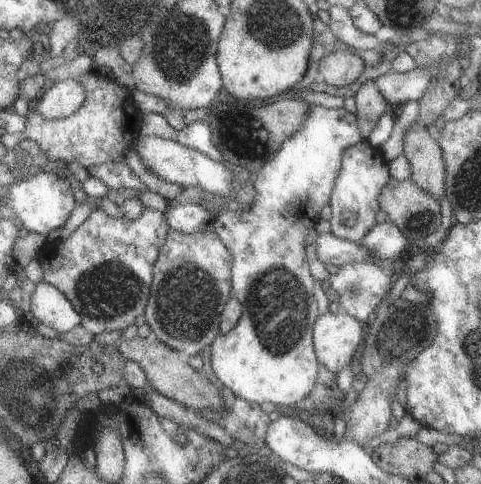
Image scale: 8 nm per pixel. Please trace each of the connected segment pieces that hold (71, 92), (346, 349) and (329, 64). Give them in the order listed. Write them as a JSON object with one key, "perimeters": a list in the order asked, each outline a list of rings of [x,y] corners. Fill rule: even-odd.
{"perimeters":[[[[64,79],[48,85],[38,100],[30,105],[30,109],[38,111],[44,119],[64,119],[73,115],[84,104],[84,99],[83,86],[74,79]]],[[[346,313],[318,315],[312,330],[319,364],[334,374],[349,366],[358,347],[363,344],[363,324]]],[[[334,51],[320,59],[318,72],[324,83],[332,86],[352,84],[363,73],[365,67],[355,51]]]]}

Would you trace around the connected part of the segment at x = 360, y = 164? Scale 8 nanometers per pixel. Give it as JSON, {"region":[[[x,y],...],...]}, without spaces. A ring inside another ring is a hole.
{"region":[[[360,142],[348,147],[341,158],[341,169],[334,183],[334,190],[329,202],[332,216],[329,220],[334,236],[353,243],[359,243],[367,232],[376,226],[376,214],[379,208],[379,195],[392,178],[386,160],[378,148],[369,142]],[[352,210],[356,214],[354,226],[346,226],[342,220],[342,212]]]}

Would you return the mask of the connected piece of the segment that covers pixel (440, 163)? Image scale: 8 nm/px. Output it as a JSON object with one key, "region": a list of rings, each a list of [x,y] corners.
{"region":[[[414,123],[404,134],[403,154],[411,168],[409,178],[438,200],[445,194],[445,162],[440,145],[427,128]]]}

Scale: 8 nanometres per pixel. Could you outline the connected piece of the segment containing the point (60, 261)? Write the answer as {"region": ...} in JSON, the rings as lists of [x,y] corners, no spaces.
{"region":[[[100,208],[93,209],[68,238],[55,235],[43,245],[37,256],[38,262],[42,264],[42,281],[55,286],[66,296],[81,316],[80,325],[94,336],[112,330],[124,331],[142,319],[150,296],[155,262],[170,229],[166,215],[157,210],[144,208],[143,213],[132,221],[127,217],[108,215]]]}

